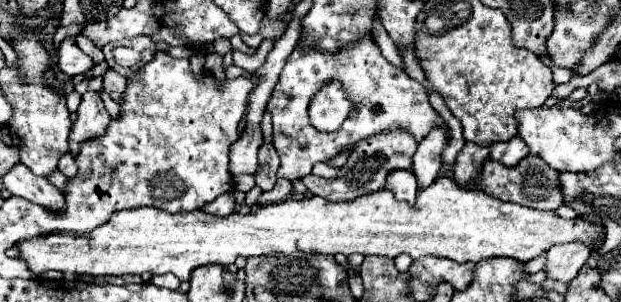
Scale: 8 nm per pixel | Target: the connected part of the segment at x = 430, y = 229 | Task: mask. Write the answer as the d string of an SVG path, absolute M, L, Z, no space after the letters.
M438 177L430 187L418 189L416 203L398 201L392 197L390 191L374 191L366 193L354 201L328 201L324 197L310 197L304 201L280 201L262 205L252 215L228 215L228 217L216 217L208 215L204 211L192 211L192 213L164 213L162 209L152 207L138 207L128 211L116 211L112 217L100 225L98 229L92 229L88 233L50 233L48 237L34 237L28 241L18 241L18 259L28 263L28 269L34 275L42 275L46 271L60 271L64 273L66 281L76 279L78 275L144 275L144 273L174 273L180 281L188 281L190 273L200 265L220 263L220 265L232 265L238 255L252 257L252 255L272 255L272 253L292 253L296 249L302 251L316 251L316 253L328 253L328 255L384 255L384 257L398 257L402 253L408 253L412 259L424 257L424 255L436 255L446 257L456 263L478 263L482 259L490 257L512 257L518 261L530 261L550 249L552 245L560 241L582 241L586 245L594 245L604 235L602 223L588 223L580 217L576 219L562 219L554 215L552 211L538 211L528 209L516 203L504 203L496 201L494 197L488 197L480 191L470 191L464 187L458 187L448 177Z

